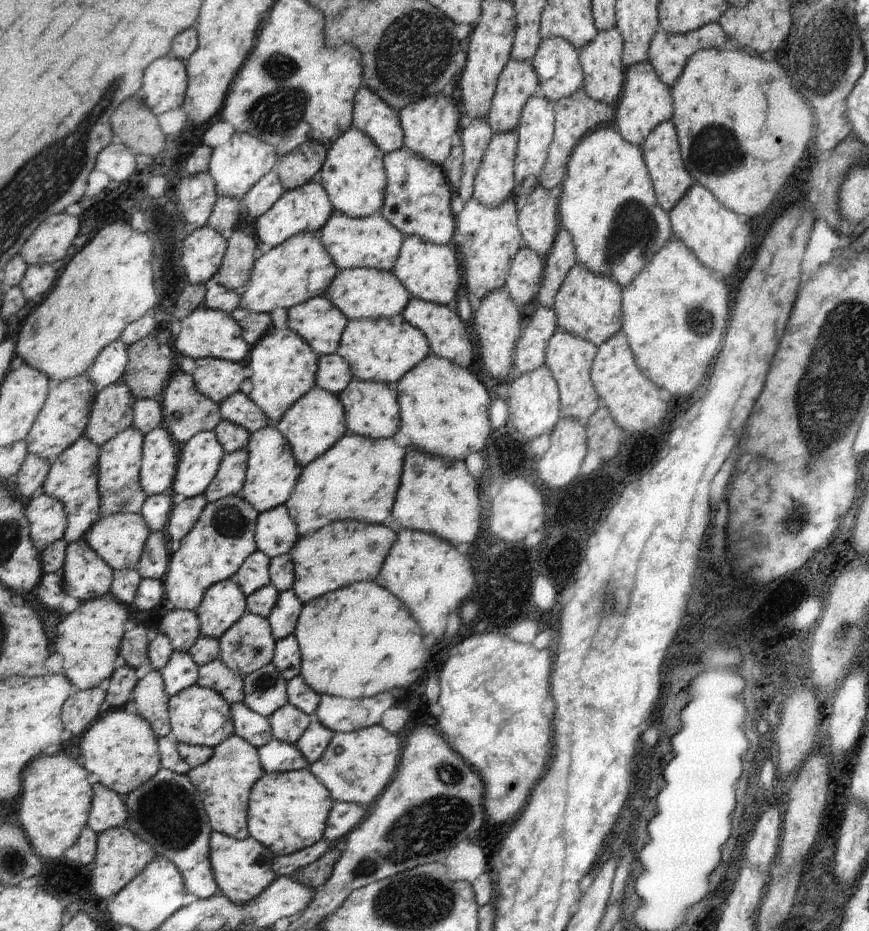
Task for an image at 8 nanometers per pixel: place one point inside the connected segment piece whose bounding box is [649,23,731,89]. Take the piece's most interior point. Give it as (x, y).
(669, 54)

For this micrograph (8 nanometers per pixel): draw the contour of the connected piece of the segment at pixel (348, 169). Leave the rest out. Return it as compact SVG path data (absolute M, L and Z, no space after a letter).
M354 126L329 145L326 163L317 180L326 188L337 212L347 213L347 216L352 217L368 217L382 210L388 181L385 158L386 152L366 132Z

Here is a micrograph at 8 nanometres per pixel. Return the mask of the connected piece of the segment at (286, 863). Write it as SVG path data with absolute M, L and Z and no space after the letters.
M324 838L317 844L301 849L299 852L290 855L276 855L273 864L274 871L279 877L293 875L296 870L301 870L319 860L331 846L331 842Z

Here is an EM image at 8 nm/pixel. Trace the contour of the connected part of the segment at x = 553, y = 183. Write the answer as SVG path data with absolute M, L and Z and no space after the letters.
M584 88L579 89L573 96L560 100L556 103L555 107L556 129L554 132L554 142L551 143L550 156L542 170L540 185L552 192L559 192L565 183L568 164L571 155L574 154L573 150L579 144L579 138L575 134L583 136L583 134L587 134L591 130L597 130L597 126L601 126L601 124L609 126L609 122L616 118L616 110L613 110L611 105L597 102L594 98L591 98Z

